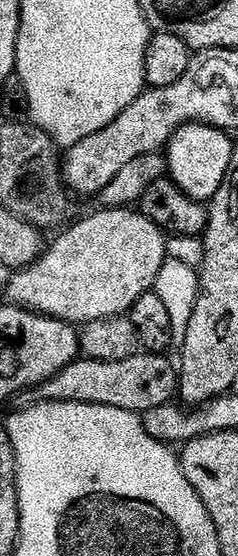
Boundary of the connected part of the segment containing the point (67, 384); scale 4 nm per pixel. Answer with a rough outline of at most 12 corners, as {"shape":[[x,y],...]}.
{"shape":[[161,353],[79,357],[20,406],[94,403],[144,413],[174,402]]}

